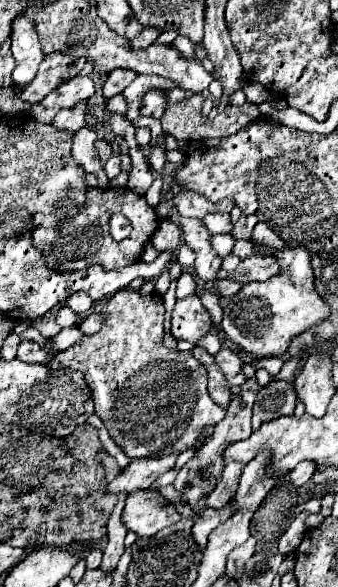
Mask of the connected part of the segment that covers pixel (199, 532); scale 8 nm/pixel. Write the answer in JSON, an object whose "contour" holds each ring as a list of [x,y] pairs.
{"contour":[[[225,505],[223,509],[207,509],[199,519],[195,519],[193,537],[195,537],[195,541],[201,545],[201,549],[205,549],[207,539],[209,539],[209,533],[211,533],[217,525],[221,525],[223,521],[227,521],[233,513],[235,513],[235,507],[233,507],[233,505]]]}

